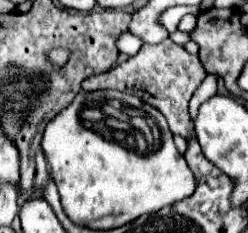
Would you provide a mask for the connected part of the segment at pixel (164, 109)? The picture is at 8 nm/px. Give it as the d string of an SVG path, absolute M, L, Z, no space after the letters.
M164 39L158 45L150 45L144 43L140 47L140 51L130 57L124 65L128 65L128 75L124 75L124 79L120 79L120 75L114 75L114 67L108 69L106 73L88 77L82 83L84 91L98 91L98 89L118 89L122 93L128 95L136 95L140 97L144 103L150 103L152 107L156 107L168 121L168 127L172 129L174 135L184 137L186 141L190 141L192 137L196 137L194 133L194 125L192 125L192 117L188 113L188 101L192 97L192 93L196 91L196 87L202 83L206 71L198 59L198 55L188 53L182 45L176 45L172 39Z

